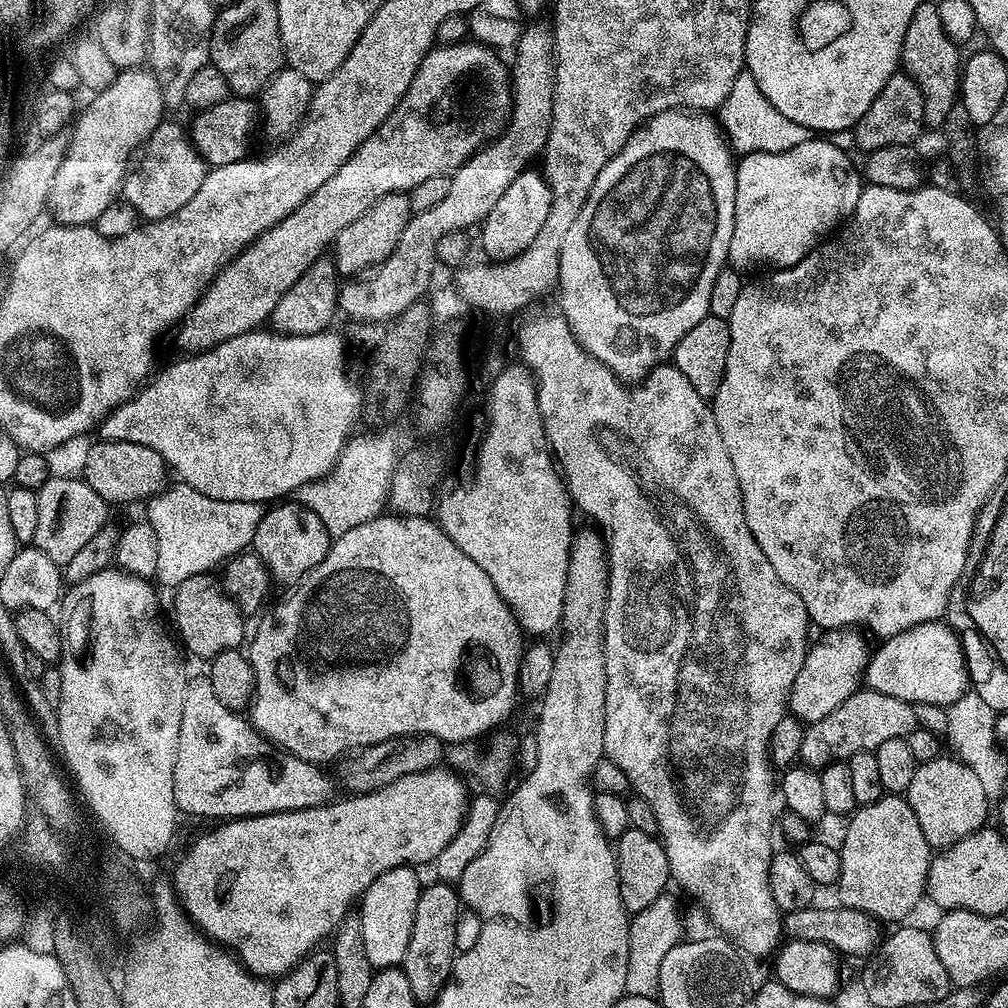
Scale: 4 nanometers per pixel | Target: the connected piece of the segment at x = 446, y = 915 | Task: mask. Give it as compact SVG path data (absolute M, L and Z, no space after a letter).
M448 882L425 883L420 890L418 910L414 910L414 930L410 934L410 946L406 946L403 970L414 990L417 1002L431 1002L436 999L440 987L452 972L452 961L458 955L456 948L456 923L460 920L462 901L457 889Z

